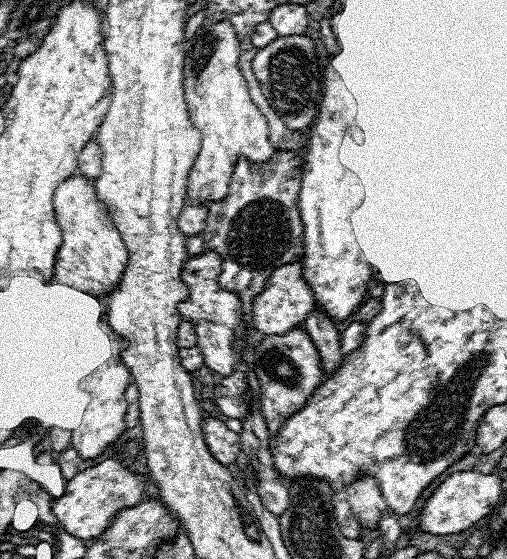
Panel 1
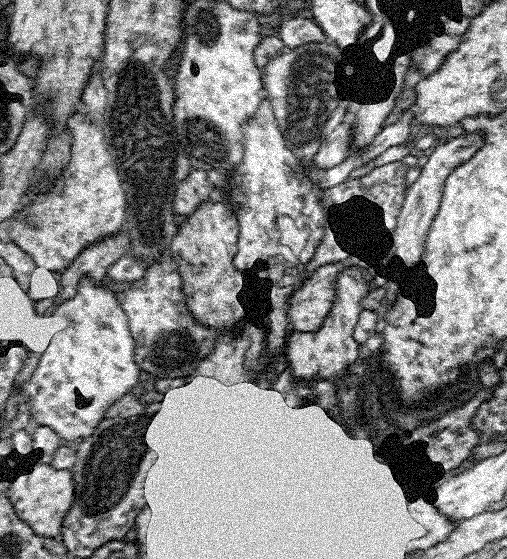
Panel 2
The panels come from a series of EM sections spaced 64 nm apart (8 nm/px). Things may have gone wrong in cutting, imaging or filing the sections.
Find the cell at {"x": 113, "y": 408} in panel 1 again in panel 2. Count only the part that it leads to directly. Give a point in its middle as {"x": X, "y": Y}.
{"x": 90, "y": 363}

